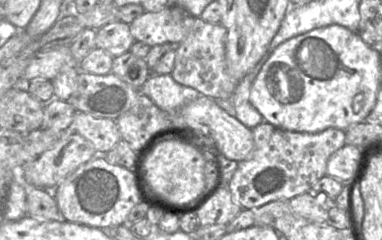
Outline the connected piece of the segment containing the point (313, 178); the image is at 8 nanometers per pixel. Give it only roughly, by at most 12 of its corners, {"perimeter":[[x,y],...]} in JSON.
{"perimeter":[[262,122],[228,189],[242,209],[289,201],[326,175],[345,131]]}

